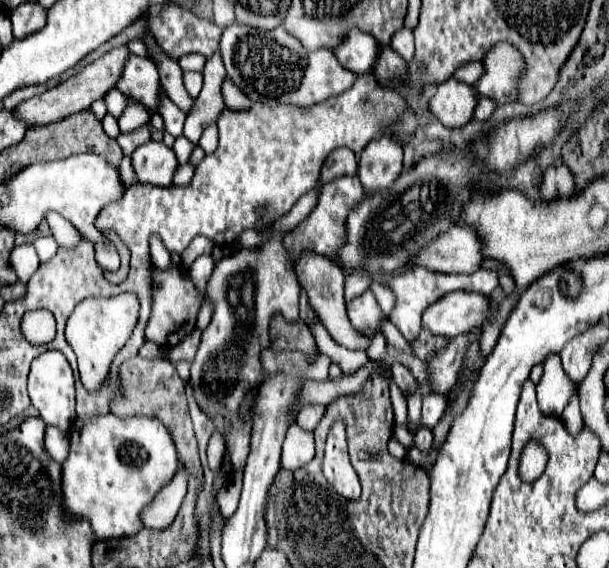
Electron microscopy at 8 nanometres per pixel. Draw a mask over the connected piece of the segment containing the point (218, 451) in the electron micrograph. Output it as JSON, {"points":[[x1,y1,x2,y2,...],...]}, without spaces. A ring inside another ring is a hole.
{"points":[[214,433,210,437,210,443,208,443,208,467,210,471,218,471,222,467,222,461,224,461,224,437,220,433]]}

